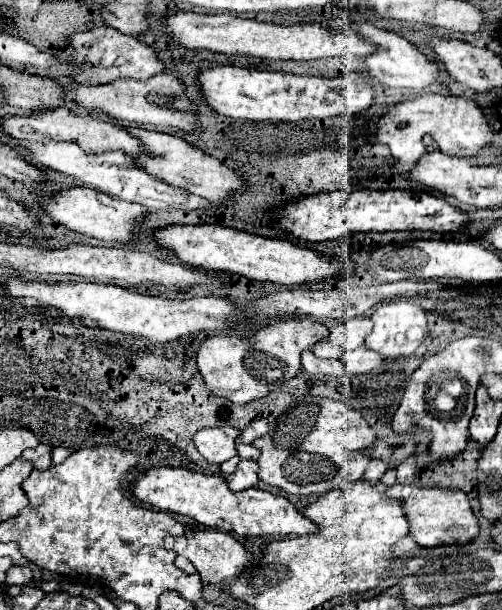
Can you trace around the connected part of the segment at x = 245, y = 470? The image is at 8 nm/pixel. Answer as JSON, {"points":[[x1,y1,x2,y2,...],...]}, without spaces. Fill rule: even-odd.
{"points":[[241,461,241,463,237,465,237,471,227,479,227,485,229,485,229,489,233,489,233,491,257,487,257,483,259,483,257,473,259,473,257,461]]}

